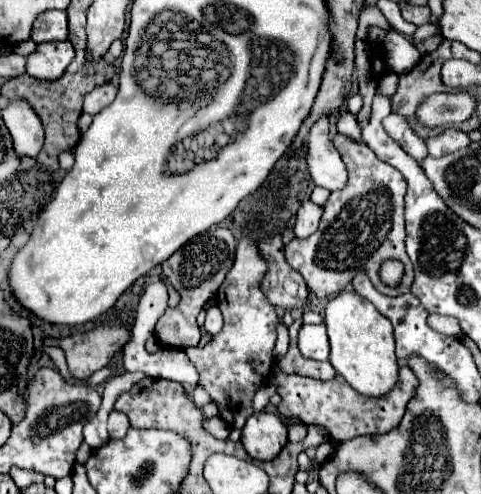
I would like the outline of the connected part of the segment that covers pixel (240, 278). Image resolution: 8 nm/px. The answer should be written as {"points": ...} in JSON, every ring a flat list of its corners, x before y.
{"points":[[246,223,236,249,236,261,222,283,222,301,218,307,224,315,224,329,218,337,202,349,186,349,188,359,196,365,200,373,200,385,210,393,210,397,220,405,220,417,236,429,242,429,246,419,252,415,252,397,268,379,274,367,272,349,276,343,278,315,274,305,266,299,260,289,260,281,266,275,266,259,258,251,258,243,252,237,254,227]]}

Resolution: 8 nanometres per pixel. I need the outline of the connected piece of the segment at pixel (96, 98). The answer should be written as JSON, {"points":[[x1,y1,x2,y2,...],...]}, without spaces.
{"points":[[104,83,102,87,96,87,90,95,84,99,84,111,88,115,100,113,104,107,108,107,116,97,116,87,112,83]]}

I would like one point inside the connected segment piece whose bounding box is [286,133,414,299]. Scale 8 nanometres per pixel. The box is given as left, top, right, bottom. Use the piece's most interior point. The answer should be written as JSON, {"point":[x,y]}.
{"point":[363,225]}

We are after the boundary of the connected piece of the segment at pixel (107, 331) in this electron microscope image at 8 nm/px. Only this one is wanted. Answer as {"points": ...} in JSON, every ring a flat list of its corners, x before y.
{"points":[[130,315,128,323,116,323,116,325,100,325,86,333,76,333,64,339,46,339,46,345,58,345,64,355,70,373,84,381,94,371,106,367,114,353,126,345,130,339,130,327,134,317]]}

